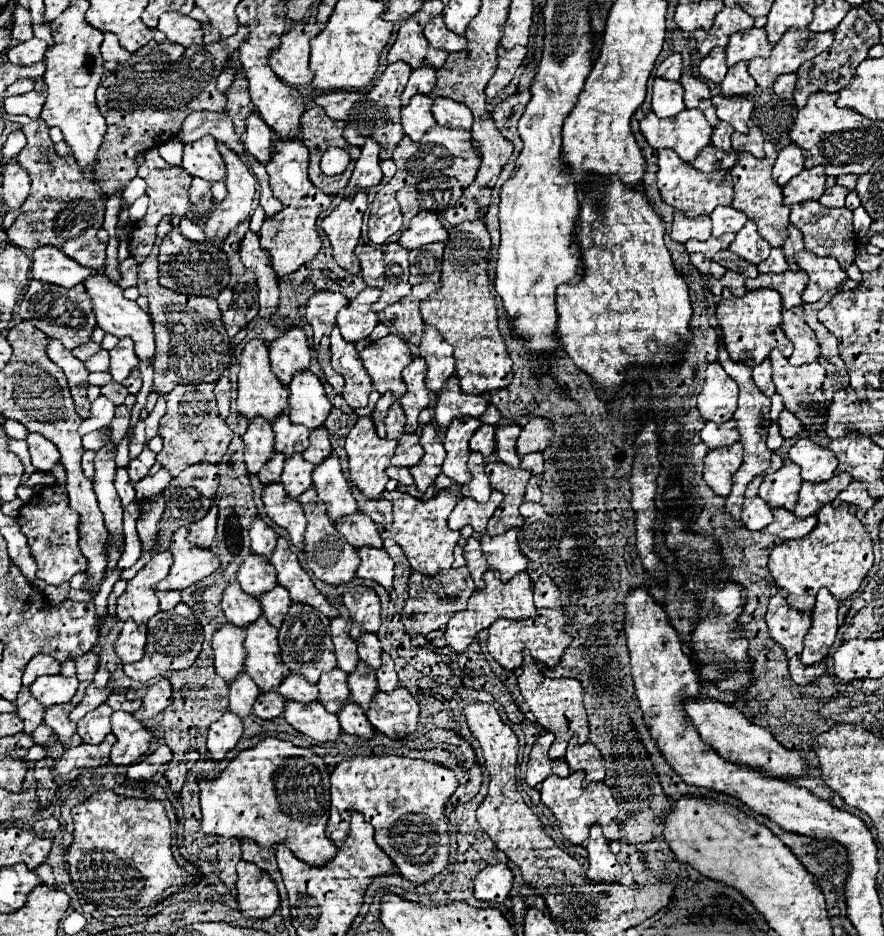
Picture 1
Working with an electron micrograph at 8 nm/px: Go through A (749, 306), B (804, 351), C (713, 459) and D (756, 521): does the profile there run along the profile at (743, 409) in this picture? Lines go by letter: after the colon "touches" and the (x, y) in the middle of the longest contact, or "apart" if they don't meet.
A: touches (731, 358)
B: apart
C: touches (737, 469)
D: touches (742, 509)

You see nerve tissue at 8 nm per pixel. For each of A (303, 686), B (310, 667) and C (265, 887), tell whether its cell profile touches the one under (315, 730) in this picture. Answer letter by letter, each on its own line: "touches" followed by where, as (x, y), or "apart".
A: touches (301, 701)
B: apart
C: apart

